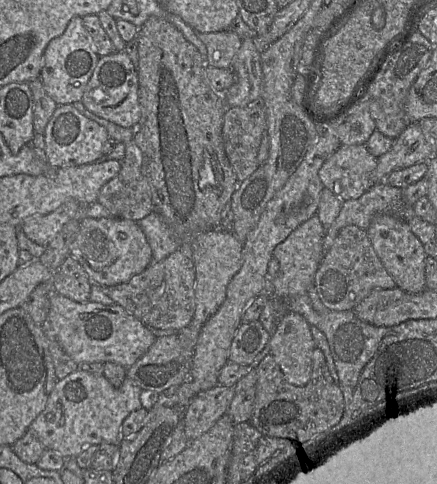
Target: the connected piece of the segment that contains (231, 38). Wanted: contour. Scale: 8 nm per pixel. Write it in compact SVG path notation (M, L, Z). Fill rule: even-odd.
M230 30L210 33L197 32L197 36L207 48L205 58L207 66L231 67L242 44L242 39L236 33Z

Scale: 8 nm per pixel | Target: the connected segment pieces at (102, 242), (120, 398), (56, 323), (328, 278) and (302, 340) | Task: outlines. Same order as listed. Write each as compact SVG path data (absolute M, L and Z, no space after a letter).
M111 217L83 218L71 244L70 256L80 263L91 282L101 287L126 283L152 263L152 249L139 224Z
M77 369L57 380L45 409L33 420L30 430L45 450L52 450L63 458L76 458L89 445L120 443L124 419L143 407L140 400L142 391L128 377L120 387L114 387L104 375Z
M53 293L47 318L47 328L63 350L77 364L113 362L131 367L151 347L156 337L150 328L123 307L98 302L79 303Z
M348 225L342 228L315 274L314 286L322 303L333 311L353 310L371 291L396 287L384 267L366 230Z
M287 312L277 324L269 341L270 353L288 382L307 384L311 377L316 348L311 325L297 312Z

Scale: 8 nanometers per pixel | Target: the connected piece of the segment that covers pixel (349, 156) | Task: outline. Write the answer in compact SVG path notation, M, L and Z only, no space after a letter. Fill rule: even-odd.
M365 144L341 145L321 166L318 176L325 188L347 201L361 197L372 187L370 173L376 166L377 158L369 152Z

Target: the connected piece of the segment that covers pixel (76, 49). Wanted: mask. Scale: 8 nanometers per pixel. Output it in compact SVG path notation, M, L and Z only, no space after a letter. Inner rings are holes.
M74 16L65 32L52 39L44 51L40 80L46 93L58 106L80 102L99 58L92 38L83 25L83 17Z

